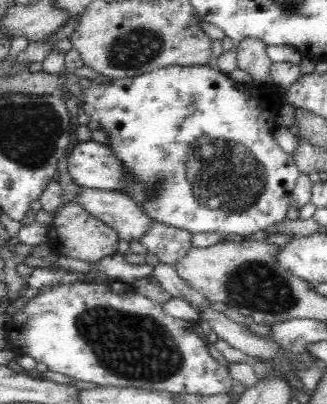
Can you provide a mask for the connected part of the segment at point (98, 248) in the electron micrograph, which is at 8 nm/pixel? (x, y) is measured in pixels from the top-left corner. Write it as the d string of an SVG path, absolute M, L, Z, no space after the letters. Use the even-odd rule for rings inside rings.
M76 200L68 203L47 227L49 236L49 248L53 255L57 257L69 258L72 260L81 260L84 262L97 263L106 256L118 252L117 232L90 216L85 209L77 204Z

